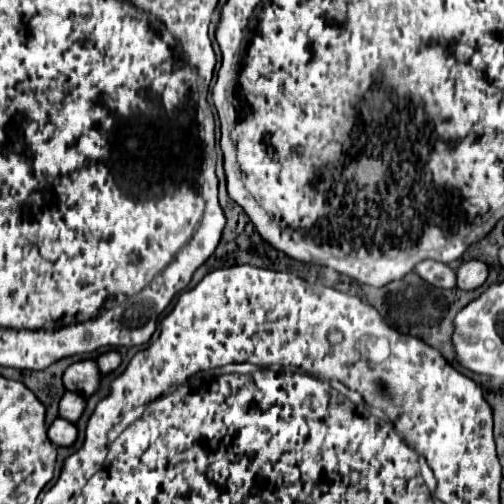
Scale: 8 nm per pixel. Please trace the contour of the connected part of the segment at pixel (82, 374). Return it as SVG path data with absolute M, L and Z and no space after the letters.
M82 360L82 362L70 364L62 380L64 380L66 390L84 394L84 398L88 398L92 392L96 392L100 384L100 372L94 360Z

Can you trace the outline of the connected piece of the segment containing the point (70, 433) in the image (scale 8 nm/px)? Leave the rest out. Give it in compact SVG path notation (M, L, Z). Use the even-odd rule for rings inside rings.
M56 418L50 428L48 428L48 438L56 444L56 446L72 446L74 440L78 436L78 430L72 422L64 420L64 418Z

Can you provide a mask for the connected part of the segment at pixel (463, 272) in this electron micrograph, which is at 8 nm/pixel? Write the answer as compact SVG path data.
M468 260L462 262L454 272L456 272L456 286L460 290L474 290L484 284L488 276L488 266L480 260Z

